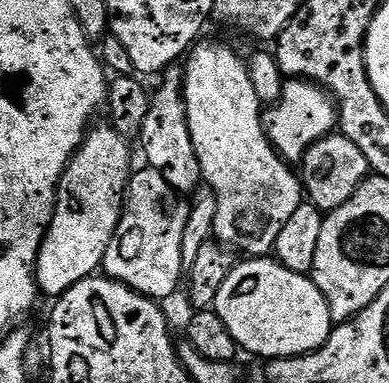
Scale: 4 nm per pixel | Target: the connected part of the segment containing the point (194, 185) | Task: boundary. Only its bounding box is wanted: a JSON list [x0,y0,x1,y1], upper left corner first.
[141,65,203,197]

